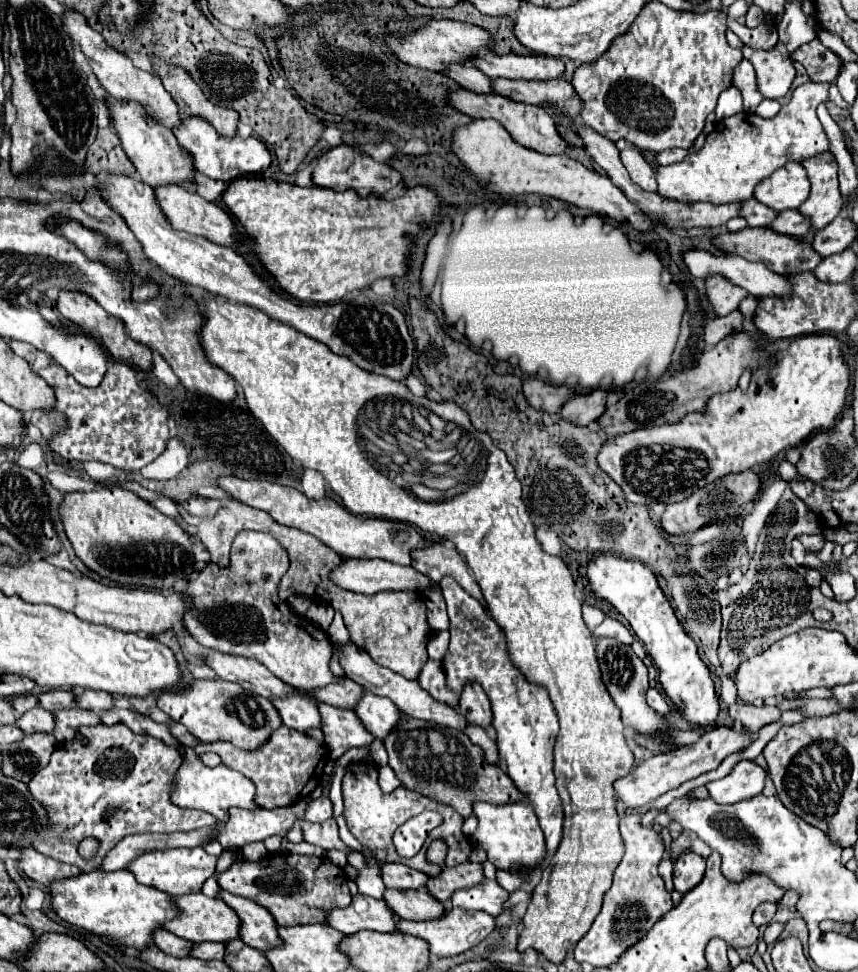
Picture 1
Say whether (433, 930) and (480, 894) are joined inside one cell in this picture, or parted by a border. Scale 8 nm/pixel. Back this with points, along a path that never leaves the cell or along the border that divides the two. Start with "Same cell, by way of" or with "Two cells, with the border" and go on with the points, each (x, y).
Two cells, with the border (448, 905), (453, 906), (454, 908), (471, 910), (472, 912), (480, 911), (489, 913), (489, 915), (492, 915), (496, 918)

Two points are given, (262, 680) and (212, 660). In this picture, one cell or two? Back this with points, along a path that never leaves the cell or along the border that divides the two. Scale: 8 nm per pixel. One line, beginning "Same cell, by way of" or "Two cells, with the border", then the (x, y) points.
Same cell, by way of (237, 670)

